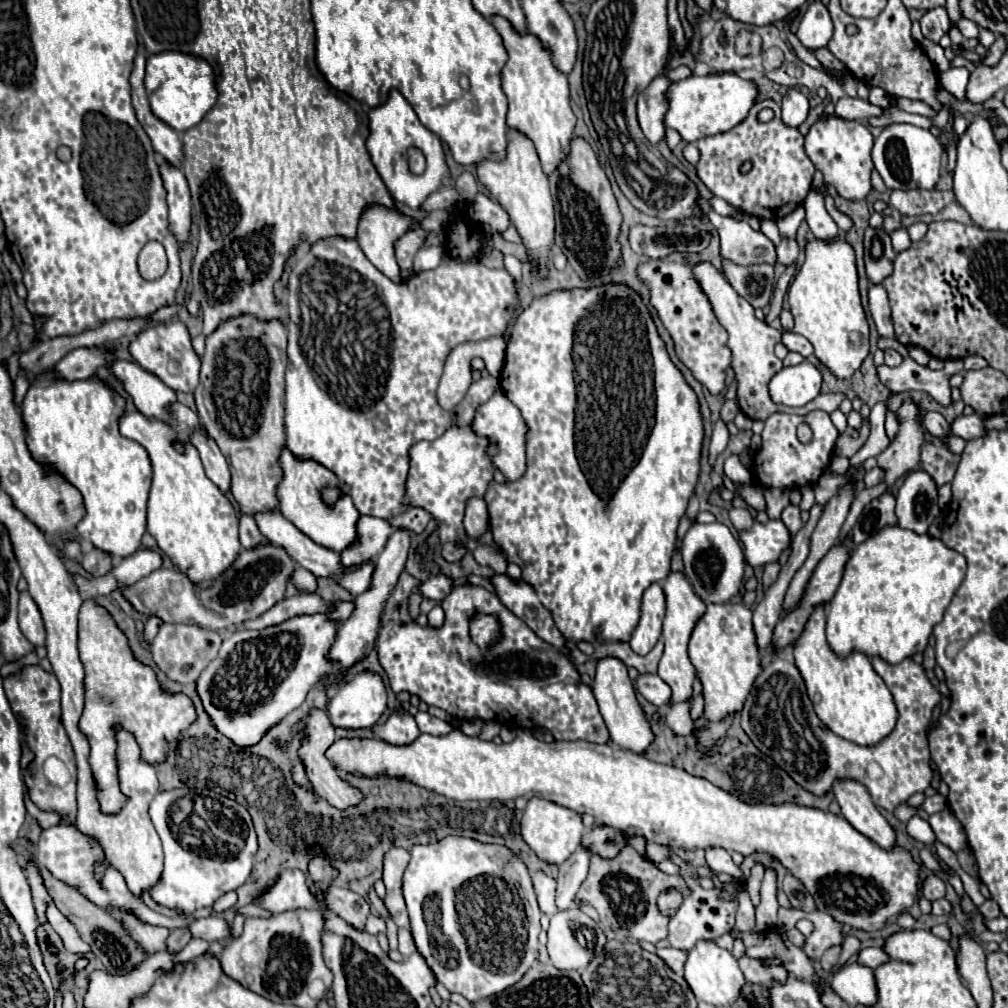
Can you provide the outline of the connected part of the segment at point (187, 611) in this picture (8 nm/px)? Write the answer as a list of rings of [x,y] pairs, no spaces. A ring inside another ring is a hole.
[[[260,546],[254,550],[240,550],[234,564],[206,588],[194,584],[176,568],[160,568],[136,582],[136,586],[120,586],[118,592],[134,606],[136,612],[146,618],[158,616],[162,622],[192,624],[200,626],[202,630],[216,630],[220,636],[224,636],[228,630],[240,630],[246,620],[258,618],[280,602],[294,568],[296,562],[286,554],[284,548]]]

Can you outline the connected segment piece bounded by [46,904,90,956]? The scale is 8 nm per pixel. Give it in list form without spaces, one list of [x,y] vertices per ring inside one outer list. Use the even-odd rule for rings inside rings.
[[[54,904],[48,906],[46,916],[48,916],[50,926],[52,926],[52,928],[58,932],[58,936],[62,938],[62,944],[64,944],[64,948],[66,948],[68,952],[78,954],[78,956],[88,956],[88,954],[90,954],[90,946],[78,936],[78,932],[76,932],[76,928],[72,926],[72,922],[70,922],[64,914],[60,914],[60,910],[58,910]]]

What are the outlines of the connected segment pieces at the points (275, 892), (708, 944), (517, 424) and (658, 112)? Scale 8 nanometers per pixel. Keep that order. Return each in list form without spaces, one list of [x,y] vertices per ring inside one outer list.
[[[290,868],[278,874],[278,882],[270,888],[270,892],[254,898],[254,904],[270,910],[272,914],[282,914],[288,910],[316,908],[312,900],[312,892],[308,890],[308,878],[302,870]]]
[[[700,940],[688,952],[688,958],[684,964],[684,978],[686,978],[688,986],[692,988],[696,1000],[702,1000],[702,1002],[708,1002],[714,1006],[730,1006],[732,1002],[736,1002],[736,998],[740,996],[740,988],[746,982],[740,966],[738,966],[738,960],[726,948],[720,948],[712,940]]]
[[[494,394],[488,402],[484,402],[474,416],[472,428],[476,434],[490,438],[490,448],[488,454],[492,456],[496,468],[508,478],[508,480],[516,480],[524,476],[526,470],[526,434],[528,434],[528,424],[520,422],[524,420],[520,410],[504,396],[504,394]]]
[[[660,76],[650,82],[646,90],[640,92],[638,96],[638,122],[644,132],[644,136],[652,142],[658,144],[664,138],[664,114],[666,114],[666,100],[664,92],[668,88],[670,80]]]

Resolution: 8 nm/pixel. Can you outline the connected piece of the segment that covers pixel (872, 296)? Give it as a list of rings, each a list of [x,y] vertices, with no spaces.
[[[870,284],[870,288],[868,288],[868,306],[870,306],[872,320],[874,320],[876,328],[878,328],[878,334],[894,338],[888,294],[886,294],[882,284]]]

